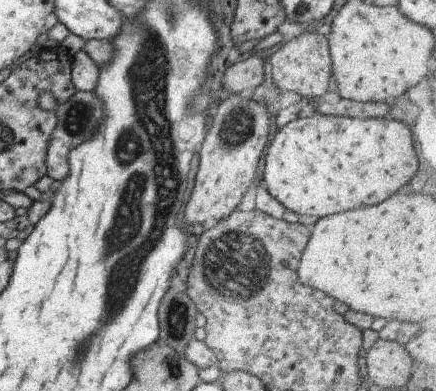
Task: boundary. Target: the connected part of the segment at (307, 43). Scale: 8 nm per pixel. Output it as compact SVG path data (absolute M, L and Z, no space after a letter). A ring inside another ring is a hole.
M304 32L294 39L285 39L278 51L267 59L272 83L280 91L292 91L301 99L320 99L328 91L330 83L329 48L325 36Z

